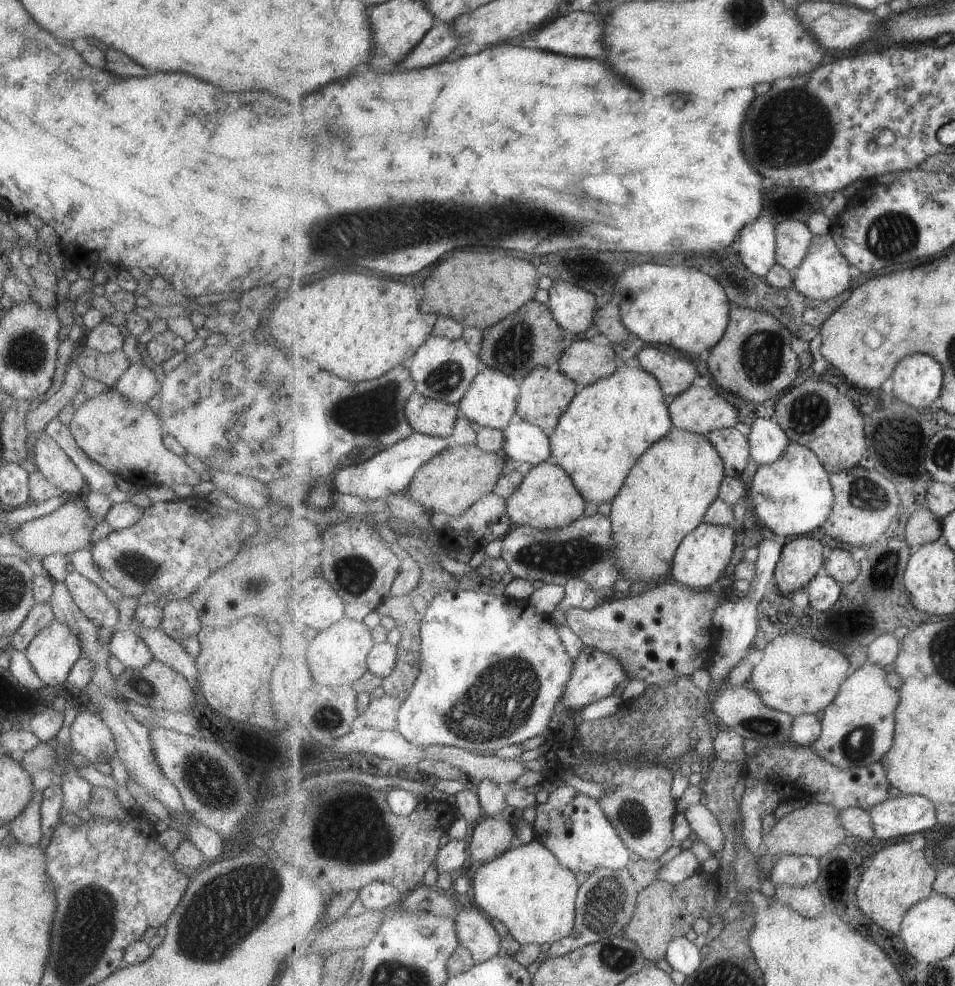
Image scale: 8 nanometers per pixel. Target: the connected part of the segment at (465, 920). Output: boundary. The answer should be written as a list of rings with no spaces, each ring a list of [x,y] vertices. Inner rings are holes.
[[[478,906],[467,908],[455,916],[460,944],[474,953],[477,963],[485,962],[499,954],[501,936],[491,924],[490,917]]]

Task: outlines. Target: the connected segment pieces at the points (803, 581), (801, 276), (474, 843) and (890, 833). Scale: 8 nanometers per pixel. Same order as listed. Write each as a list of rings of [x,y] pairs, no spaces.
[[[811,536],[796,537],[785,545],[776,566],[778,591],[791,596],[805,589],[823,568],[823,544]]]
[[[832,233],[828,235],[814,235],[807,256],[802,263],[795,268],[794,288],[807,298],[825,301],[833,298],[847,288],[851,288],[851,274],[849,274],[851,263],[839,248],[838,241]]]
[[[483,817],[471,833],[469,852],[472,864],[483,864],[500,857],[517,845],[517,830],[500,817]]]
[[[901,794],[900,798],[886,800],[870,809],[875,838],[886,841],[923,830],[930,832],[939,823],[937,808],[935,801],[923,795]]]

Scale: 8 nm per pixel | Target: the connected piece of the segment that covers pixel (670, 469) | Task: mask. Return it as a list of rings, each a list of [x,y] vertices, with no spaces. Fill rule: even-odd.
[[[677,427],[638,460],[609,514],[613,527],[614,561],[625,580],[646,581],[646,584],[655,586],[663,576],[670,575],[679,545],[704,522],[709,507],[720,496],[720,488],[726,477],[723,457],[708,437]]]

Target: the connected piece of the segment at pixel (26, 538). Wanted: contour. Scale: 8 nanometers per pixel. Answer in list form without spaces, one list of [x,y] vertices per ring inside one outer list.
[[[65,501],[57,510],[52,513],[24,522],[15,526],[16,530],[11,538],[22,546],[31,556],[43,558],[49,554],[59,553],[74,557],[80,551],[89,548],[90,538],[97,523],[85,507],[85,501]]]

